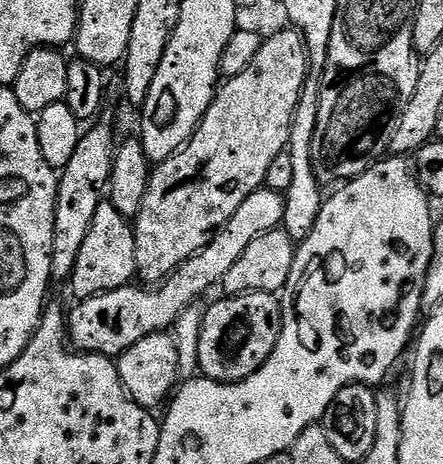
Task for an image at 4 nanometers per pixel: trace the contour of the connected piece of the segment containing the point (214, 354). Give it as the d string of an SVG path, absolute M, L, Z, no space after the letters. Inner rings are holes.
M266 292L233 294L221 299L203 311L196 353L198 370L203 377L215 382L241 382L246 376L258 372L274 352L284 323L282 302L277 295Z

